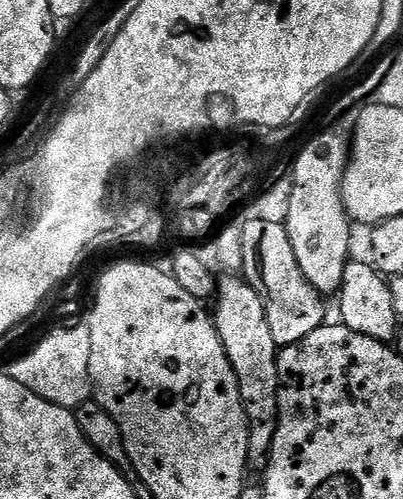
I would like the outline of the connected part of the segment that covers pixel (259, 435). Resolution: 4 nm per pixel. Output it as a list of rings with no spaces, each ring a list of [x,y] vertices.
[[[236,274],[220,276],[217,281],[214,323],[231,367],[239,382],[240,399],[248,419],[248,461],[250,470],[263,473],[268,463],[270,445],[273,444],[278,423],[278,367],[279,348],[266,323],[265,306],[261,295],[248,280]]]

